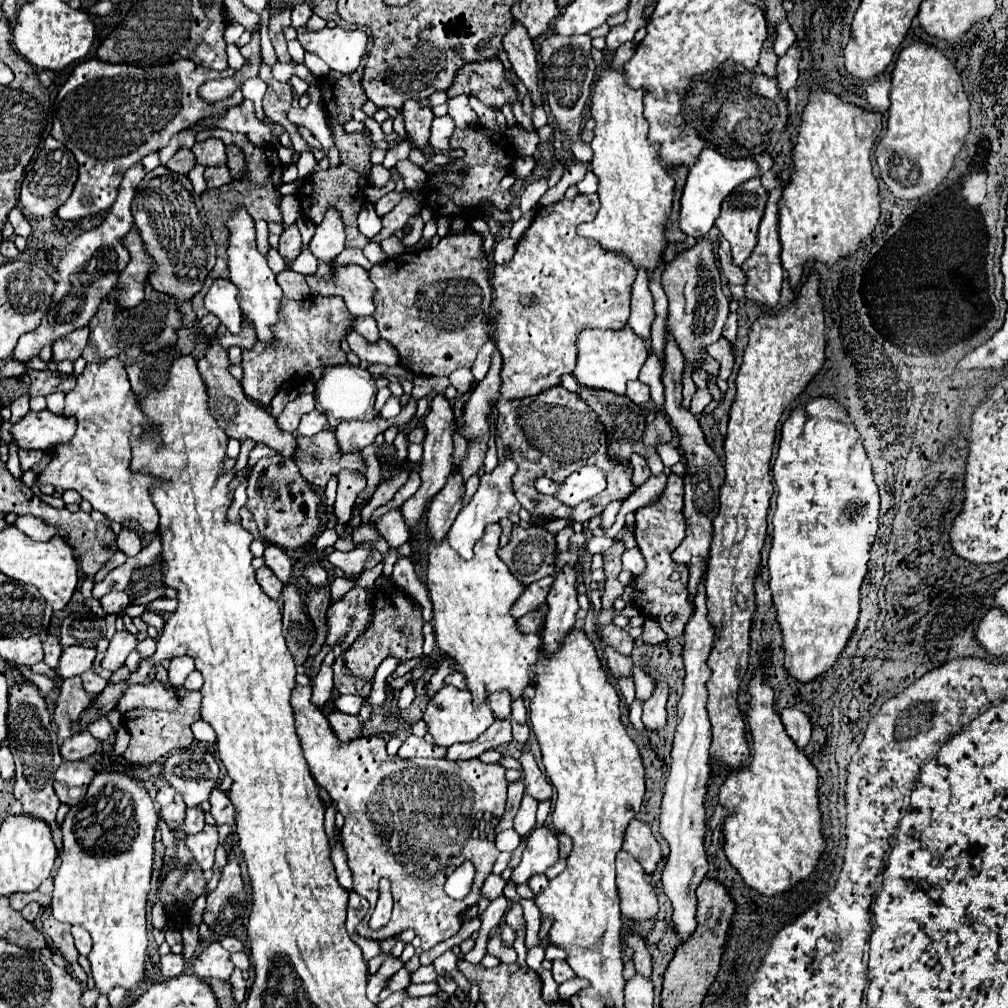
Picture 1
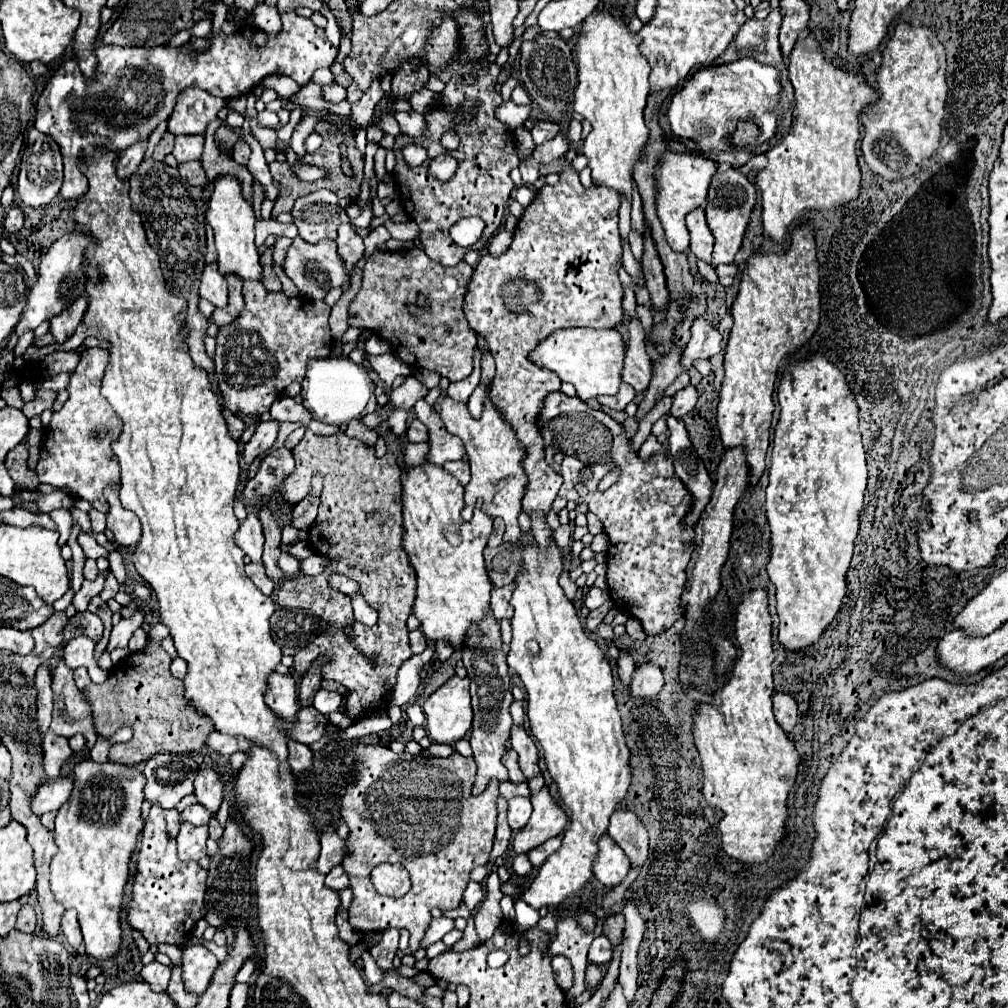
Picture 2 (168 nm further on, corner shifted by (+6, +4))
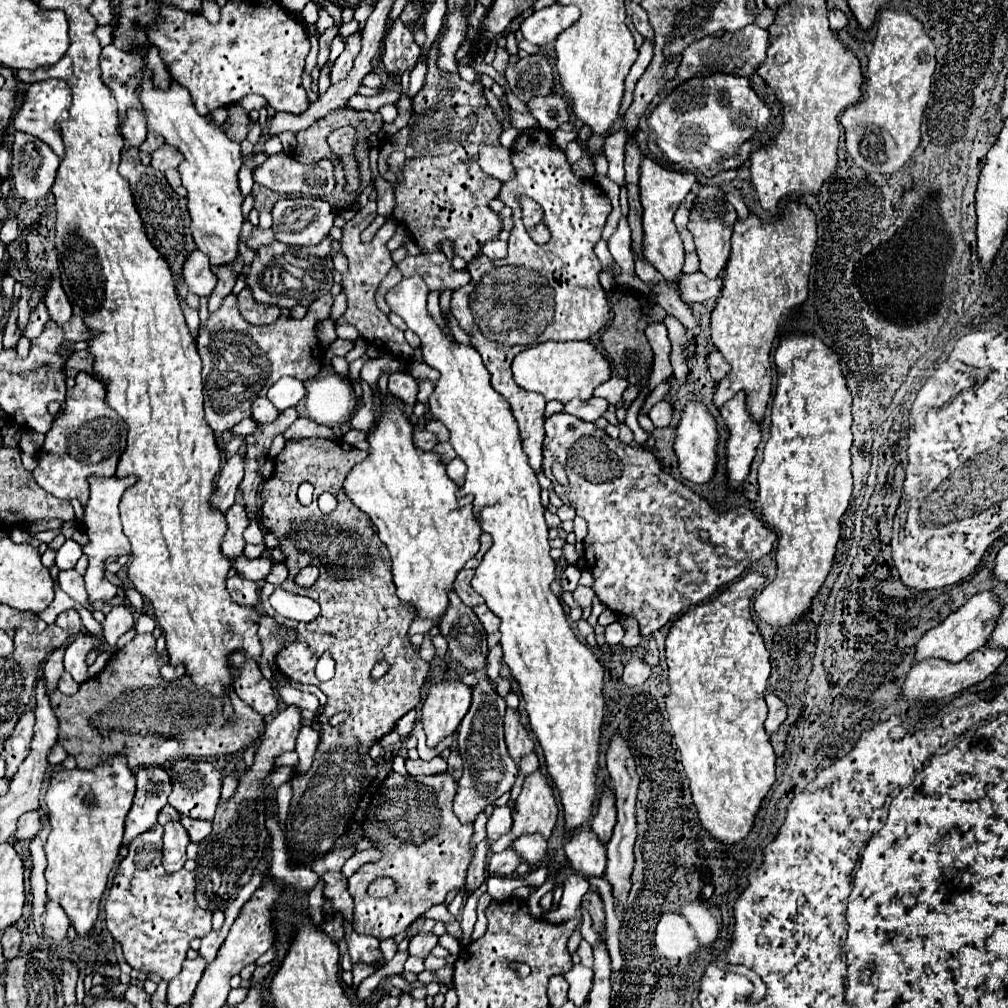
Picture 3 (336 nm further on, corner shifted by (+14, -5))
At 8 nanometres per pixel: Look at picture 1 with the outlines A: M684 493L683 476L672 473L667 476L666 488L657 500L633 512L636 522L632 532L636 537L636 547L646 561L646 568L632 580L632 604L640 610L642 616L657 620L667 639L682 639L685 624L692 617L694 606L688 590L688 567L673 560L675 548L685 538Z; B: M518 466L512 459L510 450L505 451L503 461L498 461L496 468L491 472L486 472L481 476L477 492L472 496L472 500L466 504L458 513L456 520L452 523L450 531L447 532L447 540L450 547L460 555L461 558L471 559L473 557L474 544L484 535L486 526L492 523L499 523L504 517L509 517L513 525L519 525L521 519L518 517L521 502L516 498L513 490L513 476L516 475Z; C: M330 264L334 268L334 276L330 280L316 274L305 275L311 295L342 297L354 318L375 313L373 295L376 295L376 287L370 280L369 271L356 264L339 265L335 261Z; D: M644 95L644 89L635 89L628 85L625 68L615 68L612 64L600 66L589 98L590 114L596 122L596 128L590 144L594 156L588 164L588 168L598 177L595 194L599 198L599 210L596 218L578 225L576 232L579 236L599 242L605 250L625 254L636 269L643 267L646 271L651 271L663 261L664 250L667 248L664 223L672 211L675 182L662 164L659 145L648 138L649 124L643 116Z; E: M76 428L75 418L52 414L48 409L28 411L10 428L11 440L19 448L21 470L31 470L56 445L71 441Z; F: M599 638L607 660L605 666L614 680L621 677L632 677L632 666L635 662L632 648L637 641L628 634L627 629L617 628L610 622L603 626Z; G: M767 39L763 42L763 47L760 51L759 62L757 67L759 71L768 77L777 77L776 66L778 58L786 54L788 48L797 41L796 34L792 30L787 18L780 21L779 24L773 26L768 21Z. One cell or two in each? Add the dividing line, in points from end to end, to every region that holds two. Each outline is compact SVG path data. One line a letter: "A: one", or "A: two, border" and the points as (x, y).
A: one
B: one
C: one
D: one
E: two, border (19, 449), (33, 448), (47, 451)
F: two, border (603, 645), (607, 644), (626, 655), (632, 656)
G: two, border (775, 26), (776, 36), (771, 47), (778, 57)

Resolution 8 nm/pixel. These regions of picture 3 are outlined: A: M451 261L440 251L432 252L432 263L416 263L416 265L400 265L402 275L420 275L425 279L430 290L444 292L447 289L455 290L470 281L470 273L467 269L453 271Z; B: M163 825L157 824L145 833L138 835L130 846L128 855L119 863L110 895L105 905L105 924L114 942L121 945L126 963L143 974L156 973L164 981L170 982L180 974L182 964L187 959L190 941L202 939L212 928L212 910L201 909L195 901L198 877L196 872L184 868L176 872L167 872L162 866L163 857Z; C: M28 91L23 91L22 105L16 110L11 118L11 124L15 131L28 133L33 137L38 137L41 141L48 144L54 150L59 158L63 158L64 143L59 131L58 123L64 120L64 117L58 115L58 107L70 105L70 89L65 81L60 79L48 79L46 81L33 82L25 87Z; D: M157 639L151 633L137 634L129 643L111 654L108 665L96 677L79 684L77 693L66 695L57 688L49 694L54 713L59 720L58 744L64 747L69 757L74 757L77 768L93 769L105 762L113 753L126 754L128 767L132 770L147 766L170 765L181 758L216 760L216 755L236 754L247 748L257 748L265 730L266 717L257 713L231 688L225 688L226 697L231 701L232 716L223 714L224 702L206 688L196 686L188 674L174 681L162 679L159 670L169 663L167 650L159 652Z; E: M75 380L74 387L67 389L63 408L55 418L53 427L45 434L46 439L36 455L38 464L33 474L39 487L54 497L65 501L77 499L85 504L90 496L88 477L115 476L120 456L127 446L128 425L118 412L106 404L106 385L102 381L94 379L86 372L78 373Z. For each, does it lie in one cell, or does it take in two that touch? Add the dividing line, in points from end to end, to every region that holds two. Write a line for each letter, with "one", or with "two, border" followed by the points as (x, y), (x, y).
A: one
B: one
C: one
D: one
E: one

